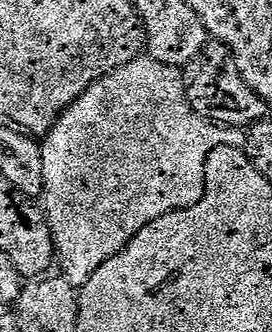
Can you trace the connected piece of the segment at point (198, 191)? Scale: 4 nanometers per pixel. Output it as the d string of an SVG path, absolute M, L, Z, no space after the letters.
M152 55L136 57L134 61L111 71L106 77L101 77L91 87L87 87L87 91L83 91L79 95L79 99L75 99L75 103L71 103L61 112L59 120L49 128L41 141L43 180L45 181L43 198L45 197L44 204L57 228L56 244L59 246L60 252L61 249L65 252L65 257L73 264L75 272L82 273L82 275L94 273L107 259L111 259L120 249L127 247L129 240L139 231L143 231L143 227L147 227L155 219L167 215L175 209L185 209L189 205L194 205L204 195L207 159L213 148L230 140L230 130L217 123L212 125L207 118L200 117L200 115L201 113L194 108L185 93L185 79L182 70L176 65L156 61Z

